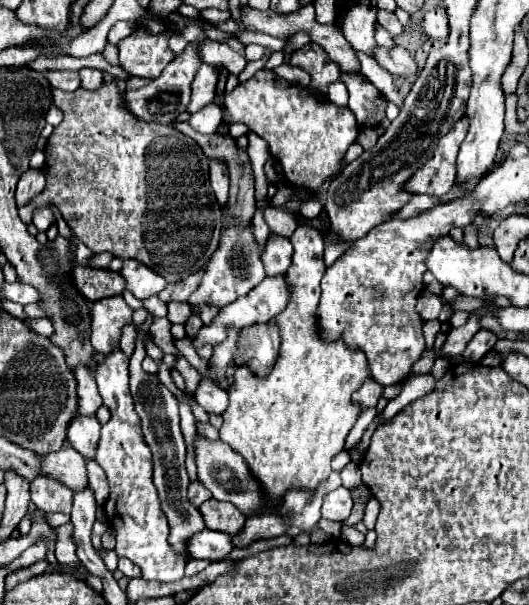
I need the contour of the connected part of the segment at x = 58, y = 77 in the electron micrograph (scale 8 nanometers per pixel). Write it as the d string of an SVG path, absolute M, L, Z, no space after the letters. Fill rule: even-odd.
M44 72L44 76L52 88L60 88L66 92L74 92L80 88L80 74L78 72Z

